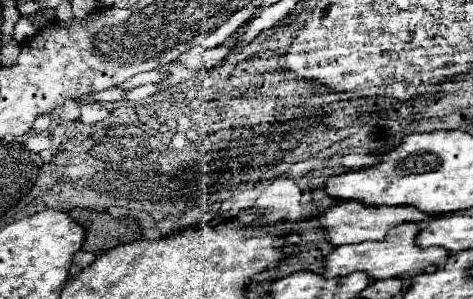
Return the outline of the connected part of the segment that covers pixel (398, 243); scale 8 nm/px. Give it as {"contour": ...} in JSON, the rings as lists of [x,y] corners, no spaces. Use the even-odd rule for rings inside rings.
{"contour":[[[403,222],[387,234],[385,240],[381,242],[359,242],[359,244],[349,244],[349,246],[337,246],[327,258],[325,258],[325,268],[327,272],[323,276],[347,276],[357,270],[369,272],[373,280],[381,278],[395,278],[395,276],[411,276],[411,274],[421,274],[429,270],[443,268],[449,260],[449,250],[443,250],[441,246],[429,246],[421,248],[415,244],[415,238],[419,234],[419,226],[415,222]]]}

